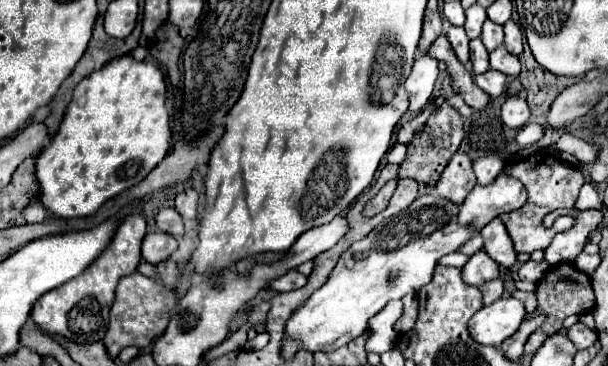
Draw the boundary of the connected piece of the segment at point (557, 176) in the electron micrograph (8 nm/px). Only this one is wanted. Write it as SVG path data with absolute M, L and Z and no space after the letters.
M545 150L545 152L537 152L533 156L527 156L527 158L519 158L515 162L505 160L503 172L513 178L519 178L523 182L523 186L527 188L527 202L519 210L499 216L503 220L503 224L507 226L507 232L515 244L515 250L529 252L529 254L535 250L545 250L551 244L555 232L547 230L543 226L543 218L545 218L545 214L557 210L557 208L573 208L573 204L579 196L581 184L585 184L581 170Z

